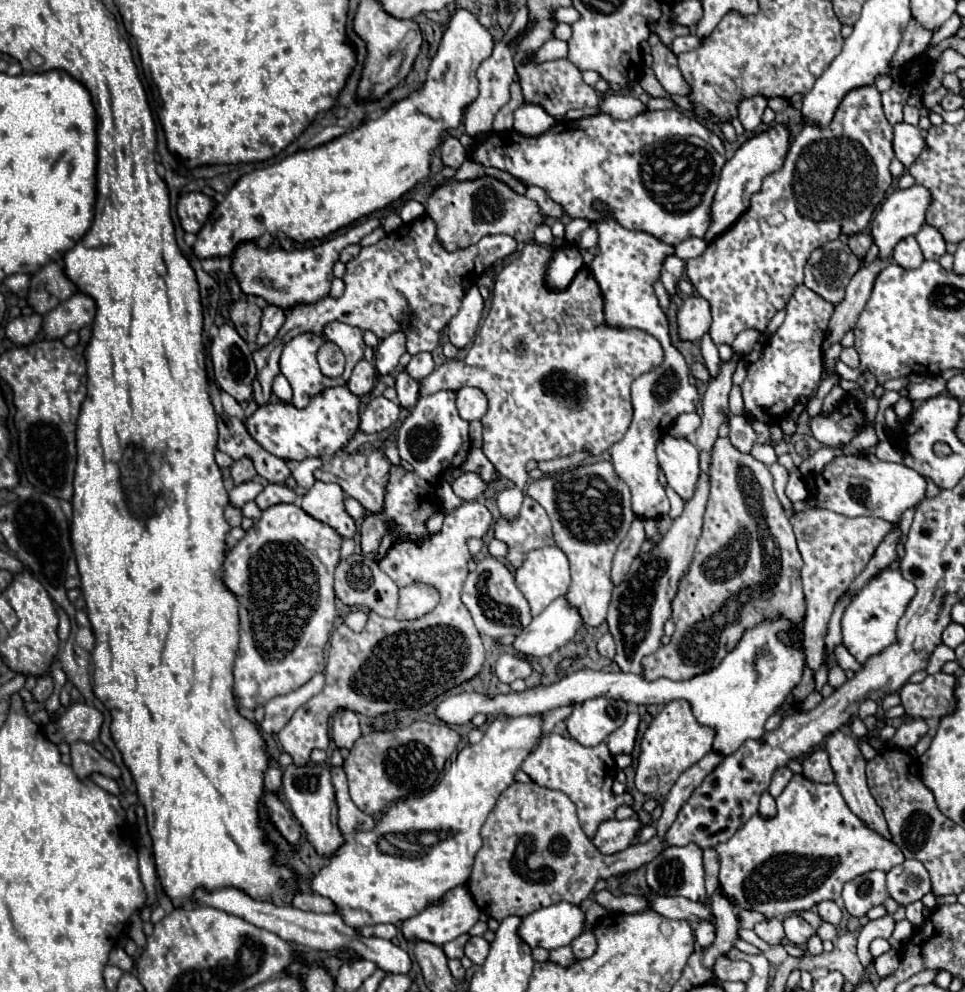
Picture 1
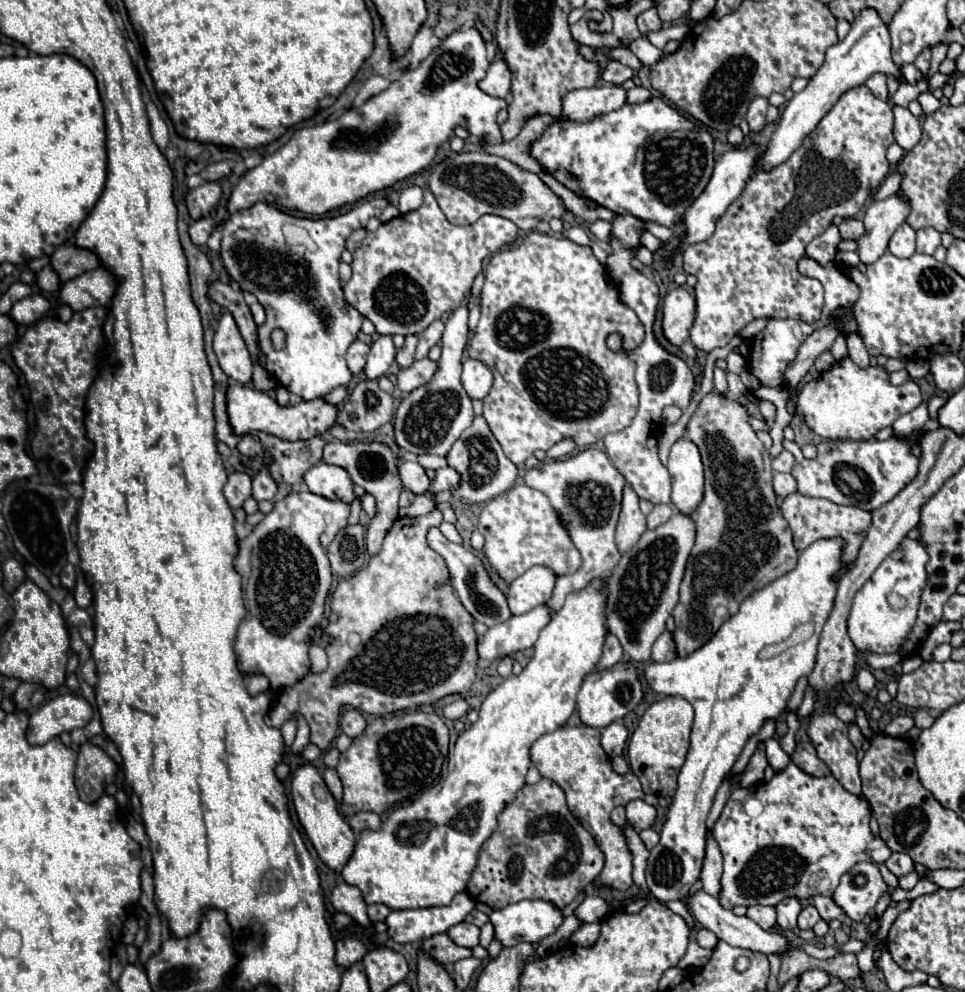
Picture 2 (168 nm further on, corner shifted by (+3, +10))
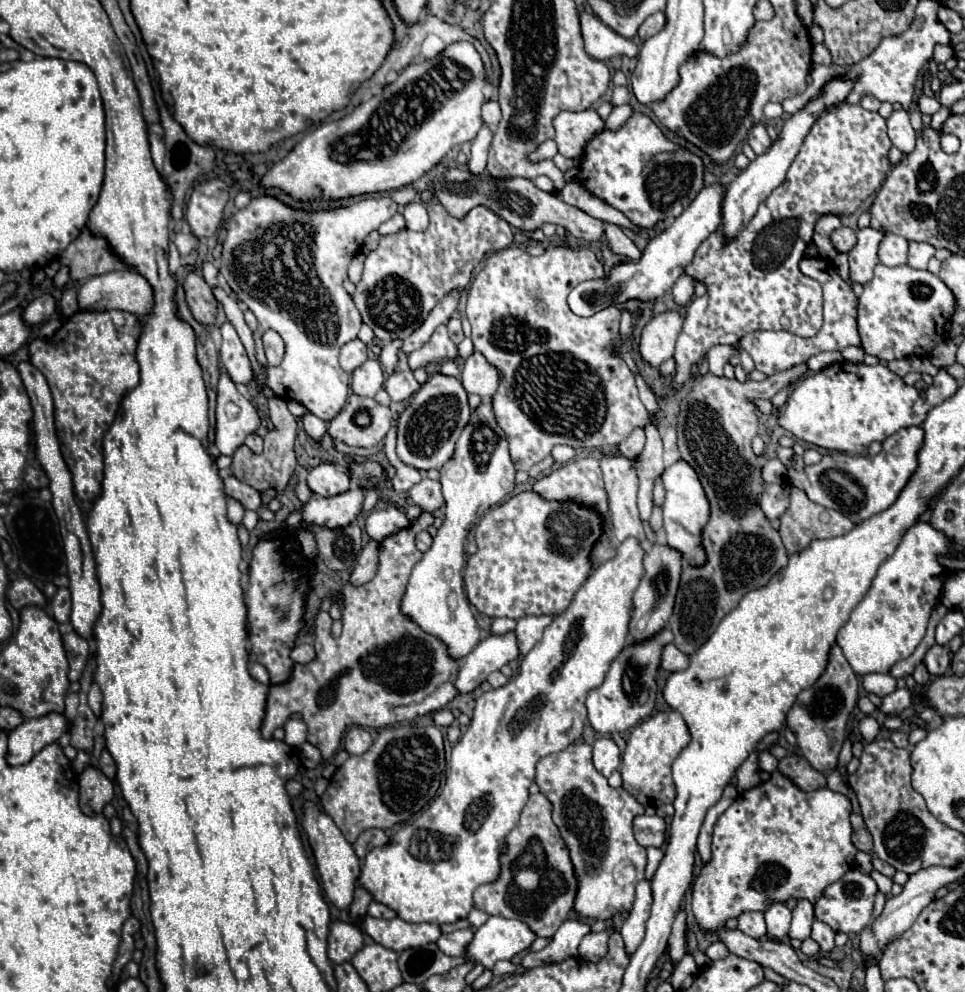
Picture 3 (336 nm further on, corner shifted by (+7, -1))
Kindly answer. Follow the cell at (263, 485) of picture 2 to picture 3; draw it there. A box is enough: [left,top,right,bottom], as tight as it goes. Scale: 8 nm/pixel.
[224,477,262,511]

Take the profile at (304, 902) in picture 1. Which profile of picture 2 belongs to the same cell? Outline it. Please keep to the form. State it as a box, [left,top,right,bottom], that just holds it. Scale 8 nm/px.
[330,882,388,932]

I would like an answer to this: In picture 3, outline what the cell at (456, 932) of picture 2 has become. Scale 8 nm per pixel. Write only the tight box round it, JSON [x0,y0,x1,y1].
[436,929,472,957]

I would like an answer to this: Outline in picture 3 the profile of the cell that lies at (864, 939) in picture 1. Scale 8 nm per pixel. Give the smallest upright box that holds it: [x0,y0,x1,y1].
[870,871,892,895]

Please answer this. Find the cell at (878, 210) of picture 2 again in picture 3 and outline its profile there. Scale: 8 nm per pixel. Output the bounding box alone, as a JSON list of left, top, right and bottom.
[848,227,884,285]

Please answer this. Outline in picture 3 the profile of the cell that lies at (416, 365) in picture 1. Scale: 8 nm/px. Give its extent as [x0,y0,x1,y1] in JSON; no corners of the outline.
[408,325,458,371]

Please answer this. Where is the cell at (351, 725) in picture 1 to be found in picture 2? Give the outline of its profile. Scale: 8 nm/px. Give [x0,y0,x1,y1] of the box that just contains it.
[340,710,366,738]

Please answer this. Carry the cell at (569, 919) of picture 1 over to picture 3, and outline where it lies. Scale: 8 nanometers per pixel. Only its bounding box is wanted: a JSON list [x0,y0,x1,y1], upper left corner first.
[466,917,536,969]

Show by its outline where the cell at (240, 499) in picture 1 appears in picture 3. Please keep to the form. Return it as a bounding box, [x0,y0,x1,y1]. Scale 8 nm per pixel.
[228,497,244,525]

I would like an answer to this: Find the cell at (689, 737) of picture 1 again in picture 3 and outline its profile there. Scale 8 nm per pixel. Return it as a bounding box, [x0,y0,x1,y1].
[622,711,690,807]

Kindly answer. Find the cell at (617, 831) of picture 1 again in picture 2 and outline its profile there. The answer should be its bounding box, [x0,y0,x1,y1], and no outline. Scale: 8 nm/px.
[626,800,656,832]

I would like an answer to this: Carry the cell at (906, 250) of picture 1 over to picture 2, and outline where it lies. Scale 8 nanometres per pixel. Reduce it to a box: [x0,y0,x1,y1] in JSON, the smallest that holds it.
[890,224,916,258]

